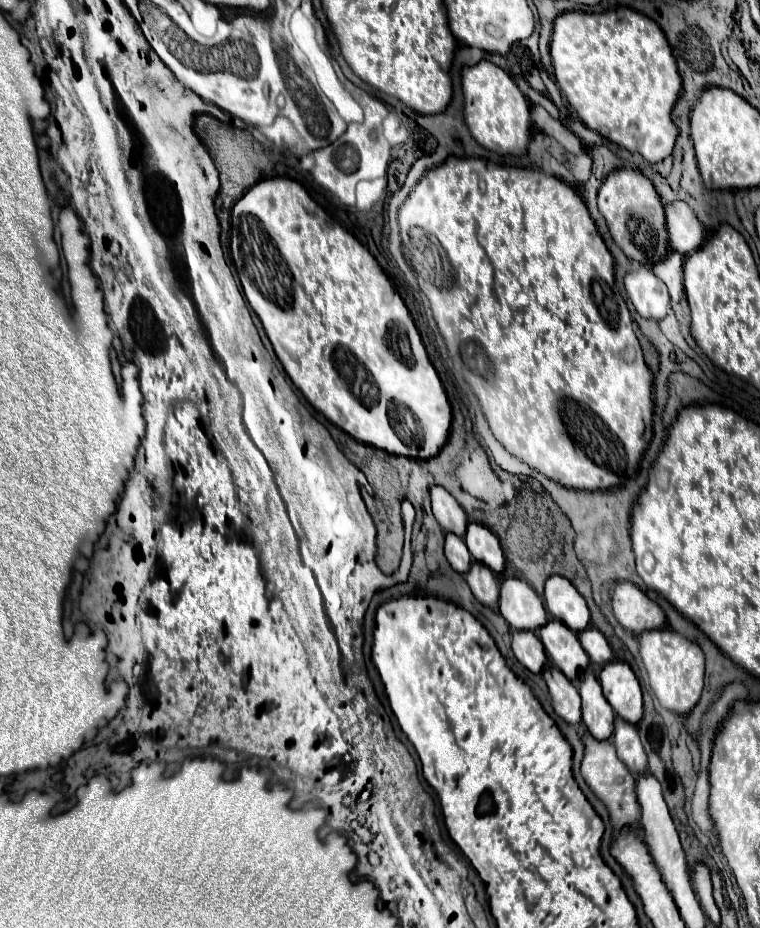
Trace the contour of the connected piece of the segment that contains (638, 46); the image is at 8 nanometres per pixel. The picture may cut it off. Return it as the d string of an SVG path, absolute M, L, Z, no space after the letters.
M616 7L606 13L566 11L554 21L550 55L556 83L586 127L632 153L640 153L648 163L660 163L672 153L678 137L674 105L682 91L682 79L666 35L650 17L630 7Z

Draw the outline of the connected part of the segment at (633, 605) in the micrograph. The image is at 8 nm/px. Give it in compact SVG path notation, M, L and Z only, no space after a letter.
M620 581L616 585L612 593L612 609L618 623L634 635L664 627L666 623L664 611L630 581Z

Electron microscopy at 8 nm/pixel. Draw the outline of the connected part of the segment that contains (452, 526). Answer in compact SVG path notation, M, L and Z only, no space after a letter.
M432 487L430 495L432 495L432 513L434 513L436 521L440 523L440 527L446 533L464 537L468 517L464 513L464 509L460 507L460 503L444 487Z

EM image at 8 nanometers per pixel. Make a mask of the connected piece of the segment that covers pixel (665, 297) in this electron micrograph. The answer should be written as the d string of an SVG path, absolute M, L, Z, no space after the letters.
M646 267L624 277L624 287L636 311L646 319L664 319L670 309L670 295L666 285Z

